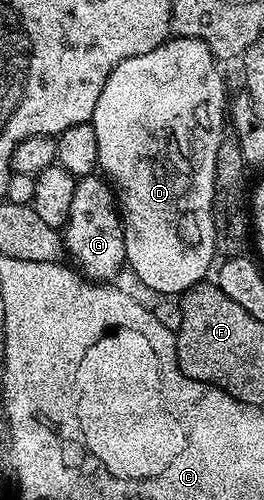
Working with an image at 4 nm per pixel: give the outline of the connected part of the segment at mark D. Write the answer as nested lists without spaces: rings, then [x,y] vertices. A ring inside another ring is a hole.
[[[195,37],[170,38],[155,50],[115,66],[93,111],[91,123],[99,141],[97,162],[115,189],[125,226],[128,267],[133,267],[134,274],[151,291],[165,296],[176,297],[202,283],[215,260],[215,158],[221,137],[227,132],[227,96],[225,100],[225,84],[217,65],[213,52],[203,41]]]

